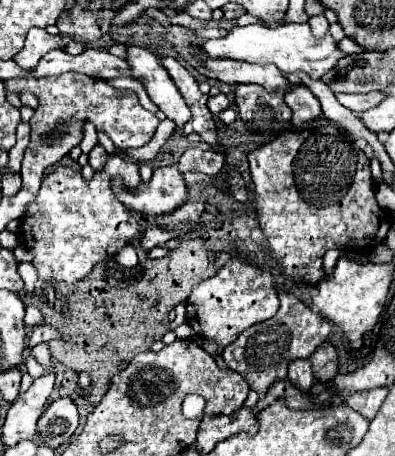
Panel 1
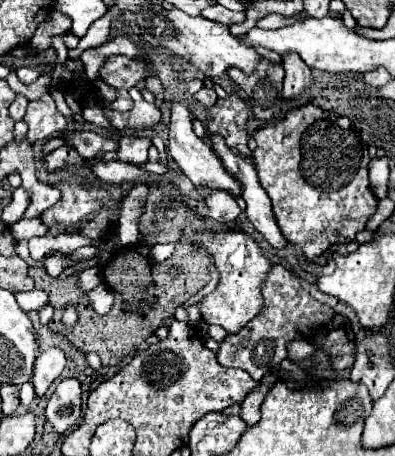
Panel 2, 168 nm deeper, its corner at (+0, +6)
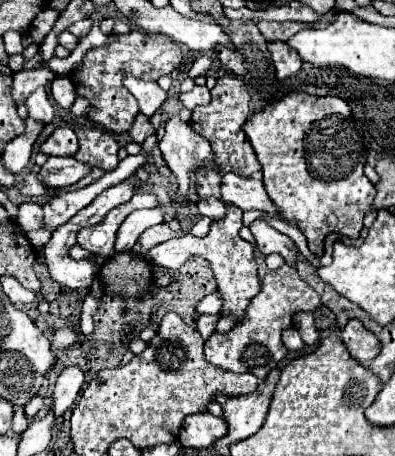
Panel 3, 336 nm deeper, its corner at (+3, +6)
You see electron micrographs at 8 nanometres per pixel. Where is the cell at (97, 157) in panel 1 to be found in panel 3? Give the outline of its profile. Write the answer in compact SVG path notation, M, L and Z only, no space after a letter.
M72 128L54 130L54 134L40 146L40 152L48 156L74 156L76 150L78 150L78 138Z

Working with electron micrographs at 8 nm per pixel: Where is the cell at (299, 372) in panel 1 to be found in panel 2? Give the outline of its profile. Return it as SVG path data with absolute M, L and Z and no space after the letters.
M295 340L295 342L289 344L289 360L293 360L293 362L305 360L313 354L315 354L315 346L307 340Z

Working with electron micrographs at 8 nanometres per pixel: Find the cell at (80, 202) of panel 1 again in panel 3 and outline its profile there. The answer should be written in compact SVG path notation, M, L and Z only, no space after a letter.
M138 114L138 116L136 116L136 120L134 120L134 126L132 126L132 130L130 130L130 138L132 138L134 142L142 144L142 142L144 142L144 138L146 138L146 136L150 136L150 134L156 134L156 128L152 126L152 122L150 122L150 118L148 118L148 116Z

